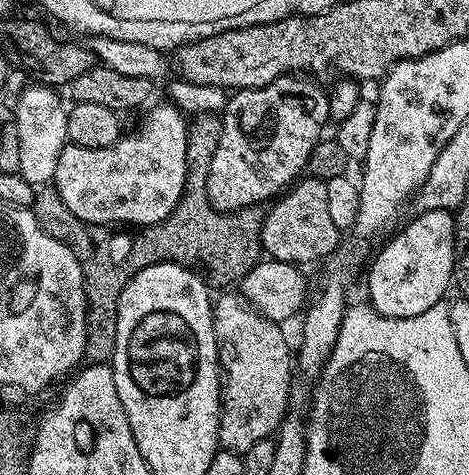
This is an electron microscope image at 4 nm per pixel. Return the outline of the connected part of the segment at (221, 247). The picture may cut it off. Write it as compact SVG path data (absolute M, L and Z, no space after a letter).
M212 119L202 120L205 120L202 124L194 123L189 129L189 176L185 179L185 192L177 203L177 209L165 220L142 227L141 240L145 240L145 244L153 244L155 263L181 264L184 268L200 270L210 285L218 284L221 290L225 290L240 282L263 258L261 233L256 227L249 228L248 211L242 210L236 214L221 212L210 202L207 174L211 170L211 158L217 145L219 128L214 121L213 124L209 121Z

